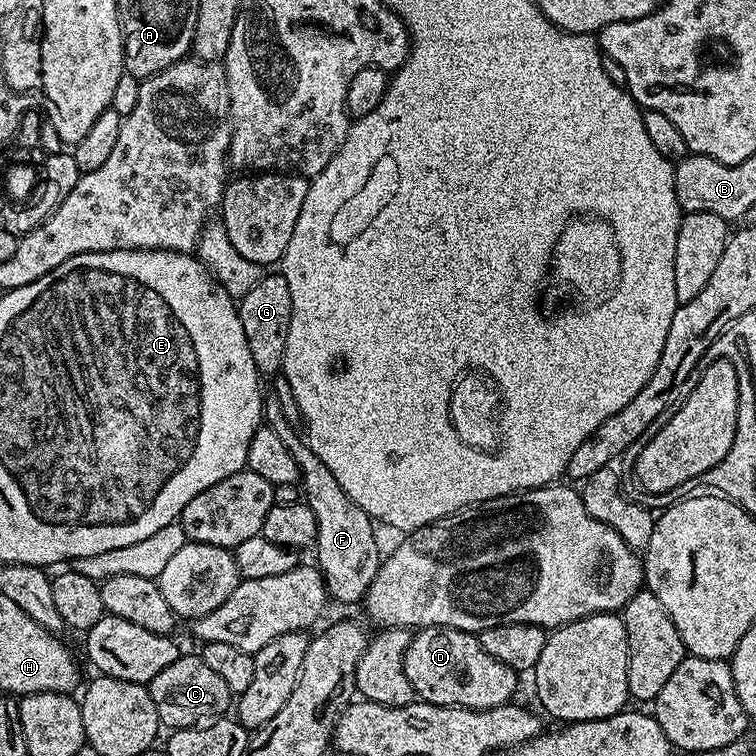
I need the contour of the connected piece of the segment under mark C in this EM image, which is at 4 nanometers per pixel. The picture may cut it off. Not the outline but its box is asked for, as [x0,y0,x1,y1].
[146,654,234,729]

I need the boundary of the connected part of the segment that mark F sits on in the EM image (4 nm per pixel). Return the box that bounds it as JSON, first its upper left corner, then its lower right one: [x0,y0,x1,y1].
[262,392,382,605]

